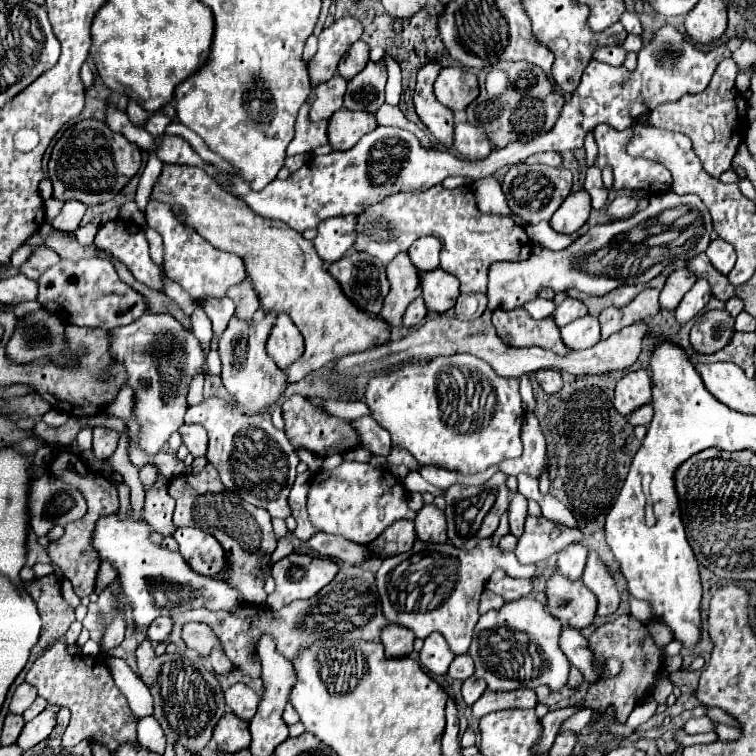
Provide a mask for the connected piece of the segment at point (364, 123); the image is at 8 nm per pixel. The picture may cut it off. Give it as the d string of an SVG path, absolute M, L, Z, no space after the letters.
M341 108L337 110L337 114L333 114L333 118L329 118L327 124L329 146L339 152L349 150L361 140L361 136L371 132L375 126L377 120L373 114L361 114L361 112Z

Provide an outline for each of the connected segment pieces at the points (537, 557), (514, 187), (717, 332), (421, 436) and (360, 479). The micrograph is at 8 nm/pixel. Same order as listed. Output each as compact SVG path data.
M527 516L525 532L517 542L515 556L521 564L535 564L575 542L585 542L579 528L569 528L545 516Z
M515 164L503 180L503 192L507 196L509 208L521 216L529 224L537 224L541 220L549 220L553 212L561 206L561 202L569 196L571 192L571 170L559 166L559 168L549 168L541 164Z
M725 310L705 312L691 328L691 346L701 354L713 354L721 350L735 332L733 324L735 320Z
M467 352L437 356L423 364L407 364L387 374L375 374L369 378L365 402L379 426L391 434L393 446L405 448L423 466L437 464L461 474L477 474L505 458L519 458L523 454L519 434L525 414L521 408L519 380L501 378L485 360Z
M349 460L341 462L333 470L319 470L313 476L307 510L311 522L321 532L339 534L357 544L371 544L395 520L415 516L407 506L407 492L403 484L399 484L391 472Z

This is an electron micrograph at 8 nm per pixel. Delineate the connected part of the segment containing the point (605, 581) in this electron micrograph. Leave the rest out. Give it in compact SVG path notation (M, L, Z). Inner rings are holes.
M589 550L589 558L587 558L587 566L584 568L581 577L583 584L597 596L599 600L599 608L597 608L597 616L605 618L611 616L617 606L619 606L619 596L621 592L615 586L615 580L609 572L609 568L605 566L605 562L599 560L595 550Z

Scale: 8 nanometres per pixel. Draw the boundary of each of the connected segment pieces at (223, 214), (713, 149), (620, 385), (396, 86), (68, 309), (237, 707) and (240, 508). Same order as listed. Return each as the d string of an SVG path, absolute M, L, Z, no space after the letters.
M165 164L151 196L171 204L177 218L191 224L209 244L243 258L263 310L287 312L291 316L305 338L305 354L289 366L287 384L303 380L329 360L369 350L389 340L391 328L381 318L371 318L347 302L337 280L325 270L311 240L305 240L283 222L261 218L245 202L217 186L201 168Z
M725 58L723 62L719 62L711 78L711 84L705 88L705 92L683 96L679 102L673 104L661 104L655 110L651 110L645 118L649 126L685 134L693 142L693 152L699 156L703 170L709 172L709 176L713 178L719 178L725 170L731 168L733 154L737 152L739 142L745 140L747 100L743 94L735 90L735 76L737 76L735 60Z
M645 368L625 374L615 386L615 396L613 396L615 410L627 416L635 408L647 404L651 400L651 386L653 386L651 374Z
M387 56L385 58L385 64L387 64L387 70L389 70L389 80L387 80L387 102L391 106L399 104L399 96L401 96L401 70L399 70L399 64Z
M61 260L57 266L49 266L37 284L37 302L43 304L45 310L53 310L65 324L113 330L137 320L145 312L145 298L119 280L117 270L109 260Z
M235 684L229 690L225 690L225 702L235 716L239 716L241 720L251 720L257 712L259 696L247 684Z
M207 464L199 474L181 474L173 478L169 482L169 496L177 502L173 524L177 528L195 526L213 534L217 542L221 542L221 546L225 548L225 560L229 564L229 570L225 570L225 580L233 588L241 590L247 602L265 602L267 594L263 592L265 580L261 572L269 568L271 554L277 546L269 512L253 504L247 504L239 494L225 490L213 464Z

